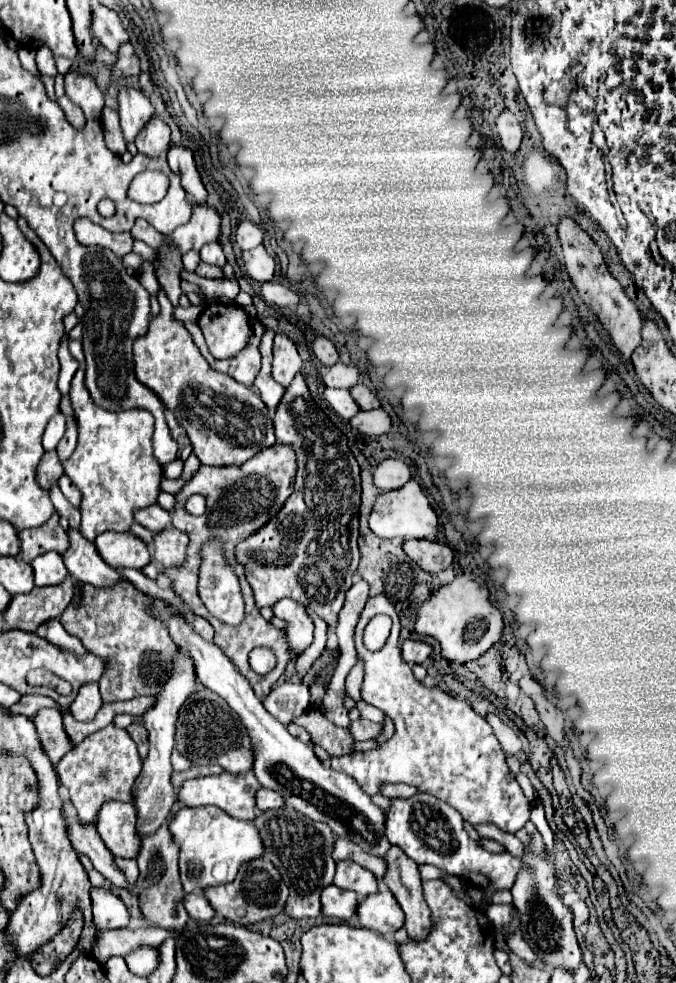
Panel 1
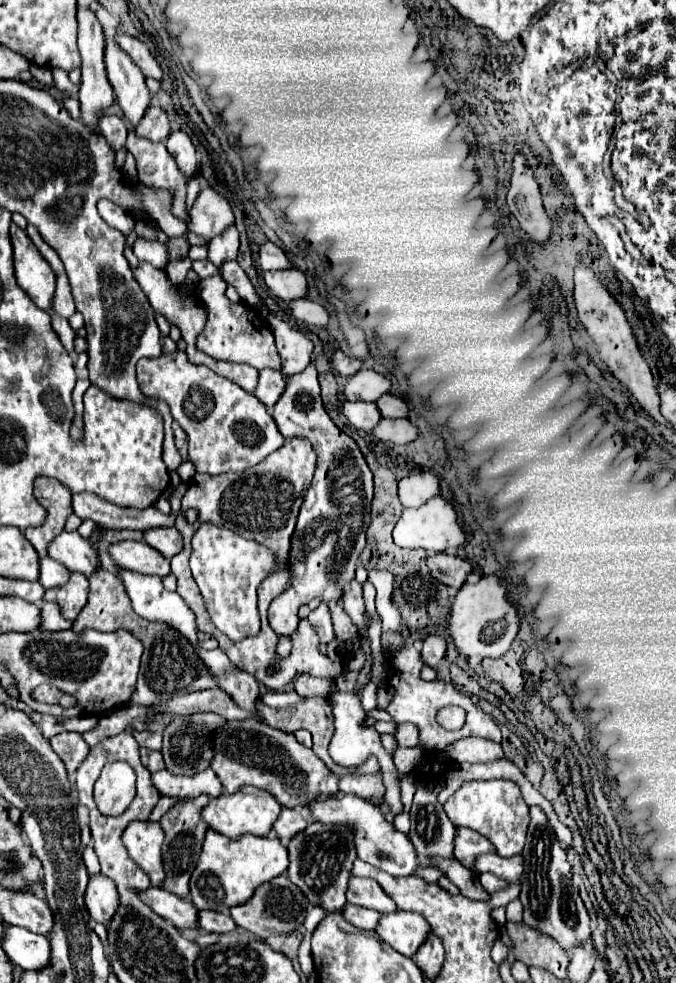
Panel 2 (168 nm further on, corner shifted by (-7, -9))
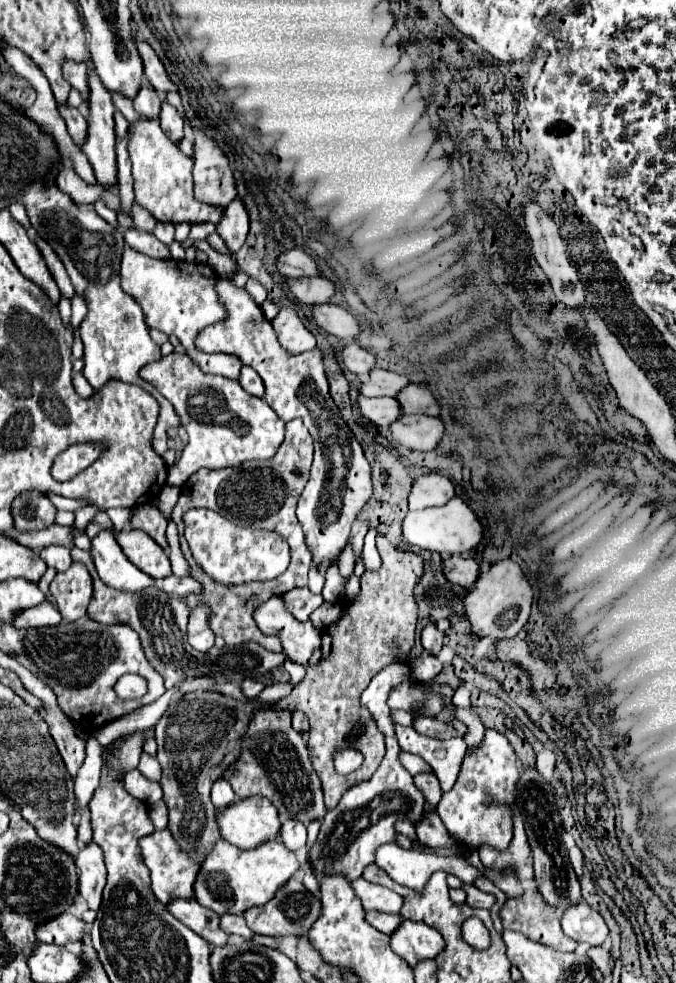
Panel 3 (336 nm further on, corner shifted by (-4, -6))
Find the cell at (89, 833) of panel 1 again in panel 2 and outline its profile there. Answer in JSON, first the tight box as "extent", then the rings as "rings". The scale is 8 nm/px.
{"extent":[141,887,199,929],"rings":[[[151,887],[147,889],[141,899],[161,917],[169,919],[179,929],[197,929],[199,911],[195,911],[195,905],[189,897],[177,897],[175,893],[169,893],[165,889]]]}

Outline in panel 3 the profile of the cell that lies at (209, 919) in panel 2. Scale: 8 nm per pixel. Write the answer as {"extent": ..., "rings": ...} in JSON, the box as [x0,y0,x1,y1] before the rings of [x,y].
{"extent":[220,914,254,938],"rings":[[[224,914],[220,916],[220,928],[226,932],[226,934],[236,934],[236,936],[242,936],[242,938],[250,938],[254,932],[246,926],[244,918],[242,916],[236,916],[236,914]]]}

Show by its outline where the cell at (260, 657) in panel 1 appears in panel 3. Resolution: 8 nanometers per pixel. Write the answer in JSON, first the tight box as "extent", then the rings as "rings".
{"extent":[284,660,306,684],"rings":[[[284,660],[284,668],[290,672],[290,680],[294,682],[294,684],[298,684],[302,678],[304,678],[304,674],[306,674],[306,666],[302,666],[302,664],[298,664],[298,662],[294,662],[294,660]]]}

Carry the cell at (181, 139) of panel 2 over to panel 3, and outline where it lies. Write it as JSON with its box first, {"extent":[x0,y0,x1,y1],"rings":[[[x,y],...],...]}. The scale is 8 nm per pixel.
{"extent":[160,102,184,144],"rings":[[[162,102],[162,112],[160,112],[160,126],[164,130],[164,134],[178,144],[184,138],[184,118],[180,116],[180,112],[170,106],[168,102]]]}

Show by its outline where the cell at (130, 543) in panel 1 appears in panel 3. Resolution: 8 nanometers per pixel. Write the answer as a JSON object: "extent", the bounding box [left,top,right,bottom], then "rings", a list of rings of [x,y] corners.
{"extent":[116,530,172,578],"rings":[[[142,530],[118,532],[116,542],[120,544],[128,560],[142,572],[150,574],[152,578],[166,578],[172,574],[170,560],[164,554],[164,550],[152,538],[148,538]]]}

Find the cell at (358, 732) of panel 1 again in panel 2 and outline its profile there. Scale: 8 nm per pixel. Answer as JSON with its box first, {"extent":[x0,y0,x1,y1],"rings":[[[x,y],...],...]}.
{"extent":[395,725,419,747],"rings":[[[399,725],[397,727],[397,733],[395,733],[395,739],[399,745],[405,745],[405,747],[417,747],[419,745],[419,729],[415,729],[415,725]]]}

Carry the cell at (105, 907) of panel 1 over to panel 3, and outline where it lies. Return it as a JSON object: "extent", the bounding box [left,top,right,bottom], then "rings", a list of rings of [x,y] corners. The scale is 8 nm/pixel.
{"extent":[76,842,106,910],"rings":[[[94,842],[86,844],[76,858],[76,866],[80,870],[78,872],[80,896],[88,902],[90,910],[98,910],[102,902],[102,890],[106,886],[106,866],[100,848],[96,848]]]}

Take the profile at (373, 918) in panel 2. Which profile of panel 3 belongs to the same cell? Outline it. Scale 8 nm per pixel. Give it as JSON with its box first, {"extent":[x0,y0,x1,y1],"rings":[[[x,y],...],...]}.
{"extent":[366,910,402,934],"rings":[[[368,910],[368,912],[366,912],[366,922],[372,924],[376,930],[380,930],[380,932],[384,932],[384,934],[392,934],[392,930],[396,930],[396,926],[400,926],[402,916],[392,916],[392,914]]]}

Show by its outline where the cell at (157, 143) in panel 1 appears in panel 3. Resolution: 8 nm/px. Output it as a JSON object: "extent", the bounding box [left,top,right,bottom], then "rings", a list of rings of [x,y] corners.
{"extent":[134,82,162,120],"rings":[[[144,82],[144,86],[140,88],[140,92],[134,100],[134,110],[138,110],[138,114],[144,118],[158,120],[160,118],[160,104],[162,104],[160,94],[156,94],[156,90],[152,90],[152,86]]]}

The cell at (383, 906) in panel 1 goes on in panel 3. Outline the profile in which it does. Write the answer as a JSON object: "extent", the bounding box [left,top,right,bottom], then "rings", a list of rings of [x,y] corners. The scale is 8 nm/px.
{"extent":[390,920,444,966],"rings":[[[402,920],[390,936],[390,948],[410,966],[416,966],[420,960],[436,958],[436,954],[444,948],[444,940],[424,922]]]}

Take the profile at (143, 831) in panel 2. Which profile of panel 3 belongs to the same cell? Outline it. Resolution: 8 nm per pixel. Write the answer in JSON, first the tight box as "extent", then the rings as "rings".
{"extent":[140,830,204,904],"rings":[[[156,830],[148,836],[140,838],[140,850],[142,850],[142,858],[150,870],[150,878],[152,878],[152,890],[156,894],[156,898],[166,904],[172,898],[192,898],[192,884],[196,880],[198,868],[204,860],[204,854],[182,854],[182,850],[176,846],[170,830]]]}

